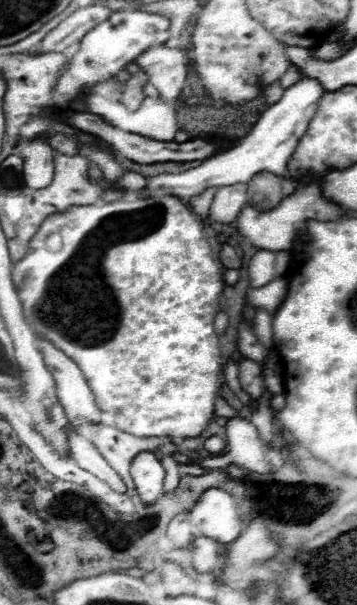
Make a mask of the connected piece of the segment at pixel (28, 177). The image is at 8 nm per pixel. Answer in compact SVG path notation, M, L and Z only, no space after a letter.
M34 138L20 146L24 159L22 177L24 186L40 190L46 188L54 176L54 152L44 138Z

